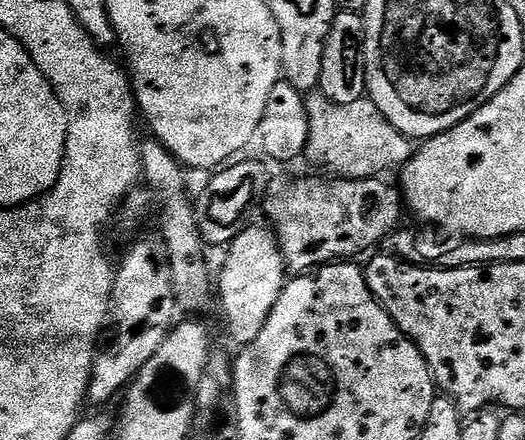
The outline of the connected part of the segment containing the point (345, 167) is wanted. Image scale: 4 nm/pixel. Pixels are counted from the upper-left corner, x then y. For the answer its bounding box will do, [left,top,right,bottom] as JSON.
[304,94,414,180]

